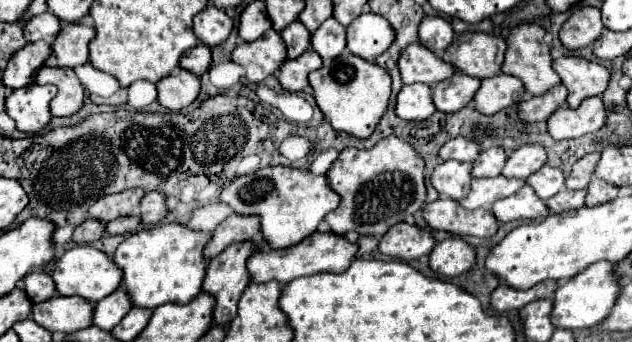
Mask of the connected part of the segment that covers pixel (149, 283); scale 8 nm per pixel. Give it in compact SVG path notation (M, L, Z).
M161 224L149 230L135 232L129 238L125 238L115 250L113 262L123 270L123 286L125 286L125 292L129 294L131 306L153 310L167 302L187 304L191 298L195 298L199 294L199 284L203 282L203 268L207 266L203 260L203 248L209 238L211 234L189 230L187 226L181 226L181 224Z

